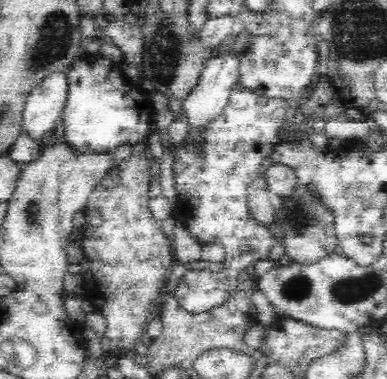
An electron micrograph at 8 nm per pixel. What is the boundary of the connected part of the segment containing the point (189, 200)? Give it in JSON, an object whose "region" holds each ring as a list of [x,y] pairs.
{"region":[[[239,80],[236,84],[234,84],[234,86],[232,86],[226,108],[223,108],[222,112],[216,114],[216,116],[212,117],[211,120],[208,120],[206,124],[199,126],[189,124],[186,136],[182,138],[182,142],[178,144],[178,147],[174,152],[173,175],[177,192],[177,204],[175,205],[177,221],[202,245],[216,244],[220,246],[225,253],[220,271],[213,272],[207,269],[201,269],[200,271],[188,271],[183,275],[175,291],[175,300],[178,301],[179,306],[186,313],[204,313],[206,310],[222,306],[222,304],[224,304],[223,302],[225,302],[227,298],[235,292],[235,289],[238,288],[238,278],[242,272],[251,271],[258,262],[269,259],[270,250],[272,250],[275,244],[275,238],[270,227],[271,225],[262,223],[260,220],[257,220],[256,216],[253,215],[252,209],[249,208],[249,195],[247,188],[250,182],[252,182],[252,180],[254,180],[254,178],[256,178],[256,176],[258,176],[258,174],[264,169],[268,163],[269,156],[274,152],[274,148],[276,148],[277,144],[281,142],[280,130],[282,130],[282,124],[284,124],[284,118],[286,118],[286,110],[288,110],[290,103],[292,102],[290,100],[286,100],[285,97],[270,96],[269,93],[266,93],[265,91],[256,91],[256,89],[250,88],[249,85],[246,85]]]}

